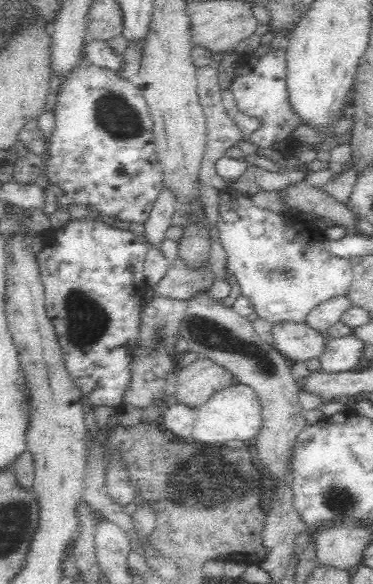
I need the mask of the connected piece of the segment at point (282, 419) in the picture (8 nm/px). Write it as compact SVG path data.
M205 292L189 302L186 316L179 325L180 337L188 342L189 351L213 359L233 373L236 382L255 388L263 407L263 428L256 433L252 443L255 444L259 462L268 468L275 482L278 482L280 476L286 473L284 470L291 460L296 436L305 426L304 410L298 402L301 388L291 375L291 362L259 337L246 317L236 314L222 300Z

